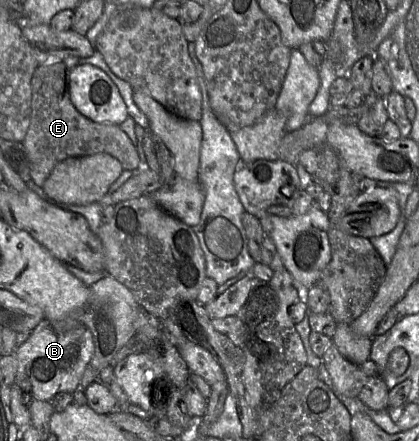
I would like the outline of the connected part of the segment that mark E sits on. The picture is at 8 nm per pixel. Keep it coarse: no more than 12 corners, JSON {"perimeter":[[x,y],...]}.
{"perimeter":[[40,65],[22,143],[42,187],[69,157],[107,153],[140,168],[119,125],[70,100],[69,69]]}

